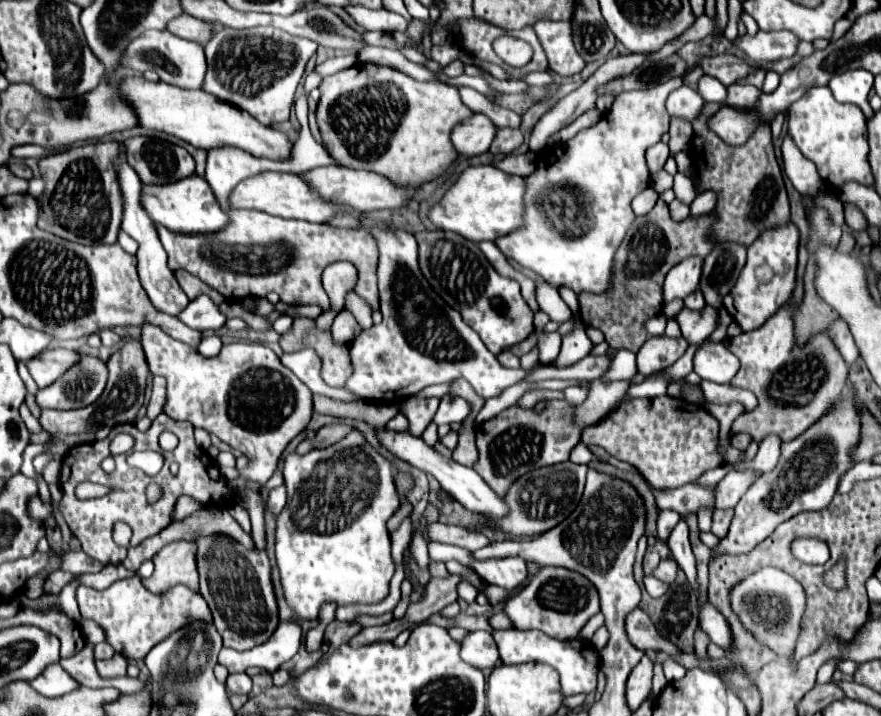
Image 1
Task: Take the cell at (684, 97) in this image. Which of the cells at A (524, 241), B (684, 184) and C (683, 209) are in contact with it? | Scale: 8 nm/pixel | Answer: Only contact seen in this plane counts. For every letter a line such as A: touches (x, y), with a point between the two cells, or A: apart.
A: touches (667, 98)
B: apart
C: apart

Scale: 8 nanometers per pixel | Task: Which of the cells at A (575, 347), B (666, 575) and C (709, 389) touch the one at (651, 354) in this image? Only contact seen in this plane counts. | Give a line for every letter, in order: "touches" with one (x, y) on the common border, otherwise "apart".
A: apart
B: apart
C: apart

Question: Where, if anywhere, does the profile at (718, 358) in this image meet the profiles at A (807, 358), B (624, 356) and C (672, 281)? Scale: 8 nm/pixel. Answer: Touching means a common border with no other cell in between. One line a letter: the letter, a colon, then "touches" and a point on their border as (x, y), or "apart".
A: touches (738, 365)
B: apart
C: apart

